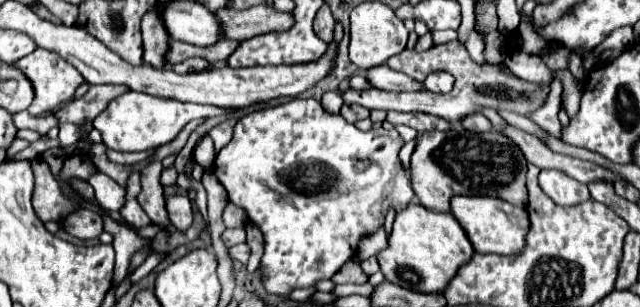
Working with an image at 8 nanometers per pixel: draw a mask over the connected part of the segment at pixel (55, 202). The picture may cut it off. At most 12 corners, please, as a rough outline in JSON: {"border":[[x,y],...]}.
{"border":[[35,159],[33,209],[45,223],[77,203],[63,197],[47,163]]}

